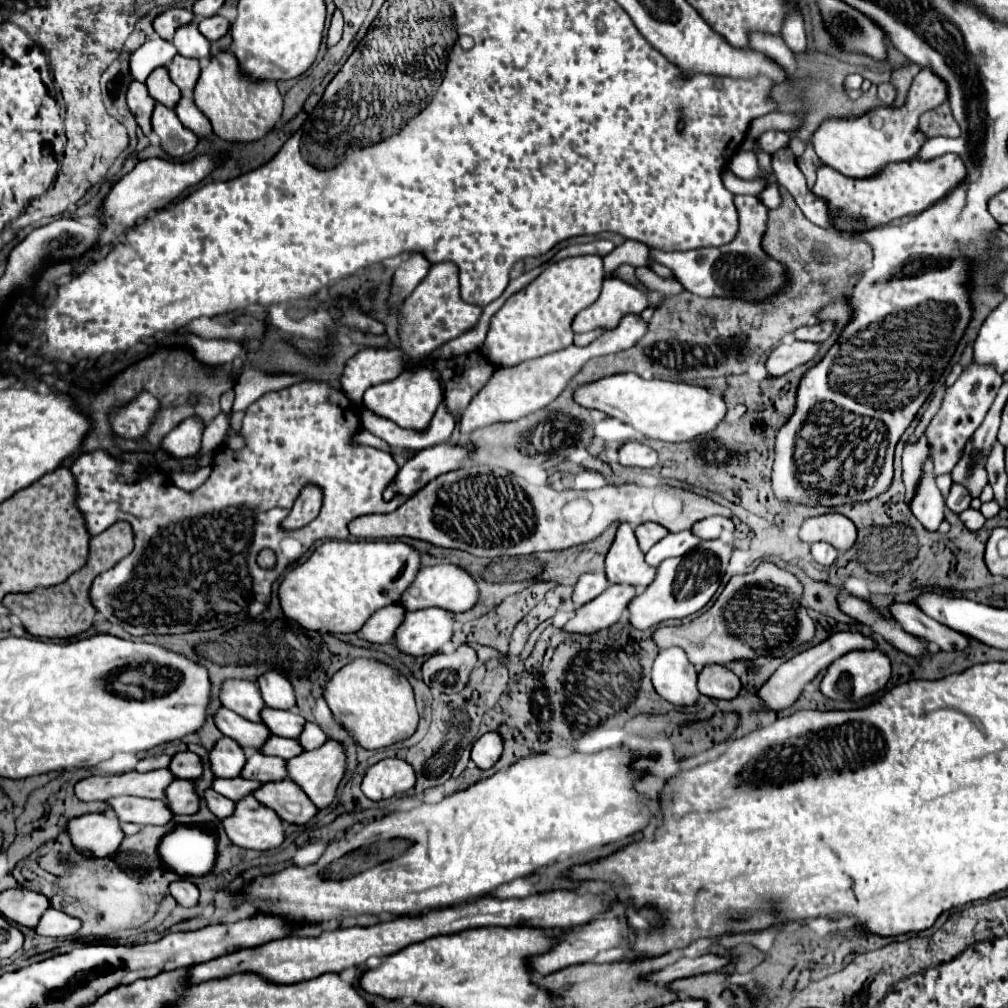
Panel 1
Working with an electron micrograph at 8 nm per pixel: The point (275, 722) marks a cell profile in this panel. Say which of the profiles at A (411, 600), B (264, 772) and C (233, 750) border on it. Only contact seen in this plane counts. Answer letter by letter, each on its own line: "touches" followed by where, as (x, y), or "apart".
A: apart
B: apart
C: apart

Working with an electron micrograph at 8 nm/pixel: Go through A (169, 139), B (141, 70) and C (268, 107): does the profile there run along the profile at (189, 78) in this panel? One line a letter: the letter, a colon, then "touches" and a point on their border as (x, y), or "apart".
A: apart
B: touches (172, 59)
C: touches (198, 75)

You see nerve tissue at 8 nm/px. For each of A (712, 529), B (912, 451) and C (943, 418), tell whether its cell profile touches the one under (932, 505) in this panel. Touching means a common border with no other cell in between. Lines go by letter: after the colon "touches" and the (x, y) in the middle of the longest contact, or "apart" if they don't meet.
A: apart
B: touches (920, 475)
C: touches (932, 459)

